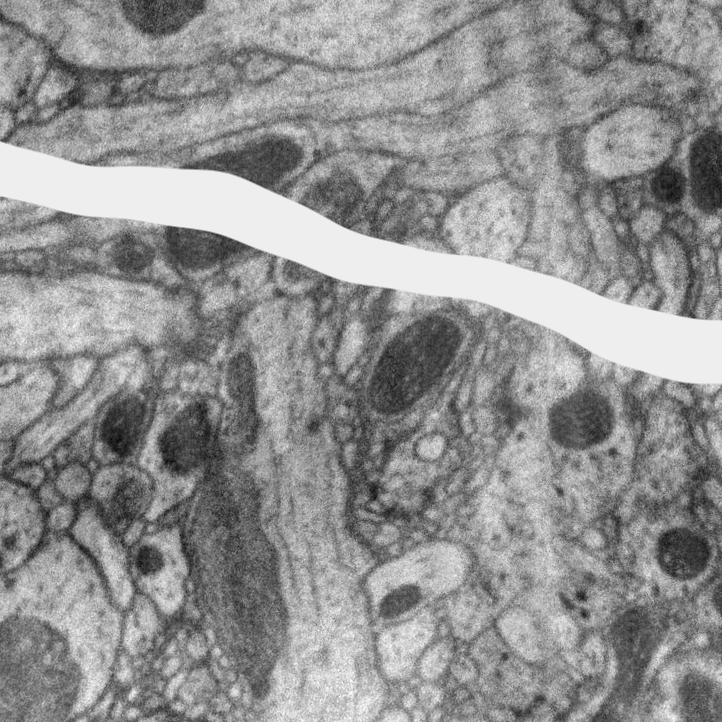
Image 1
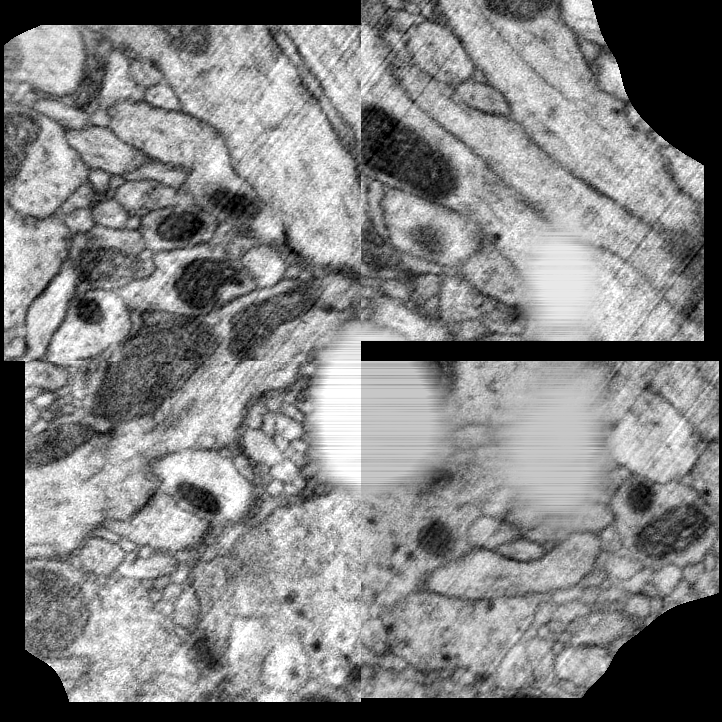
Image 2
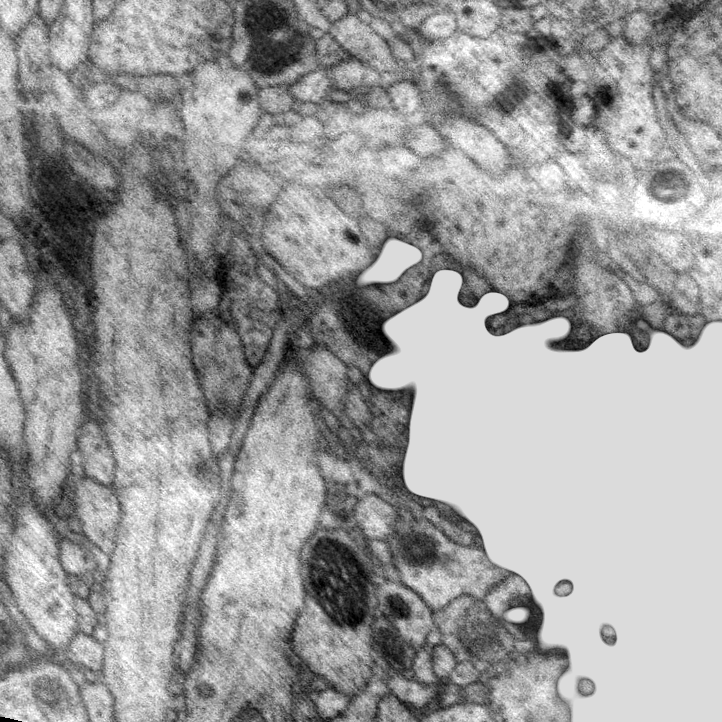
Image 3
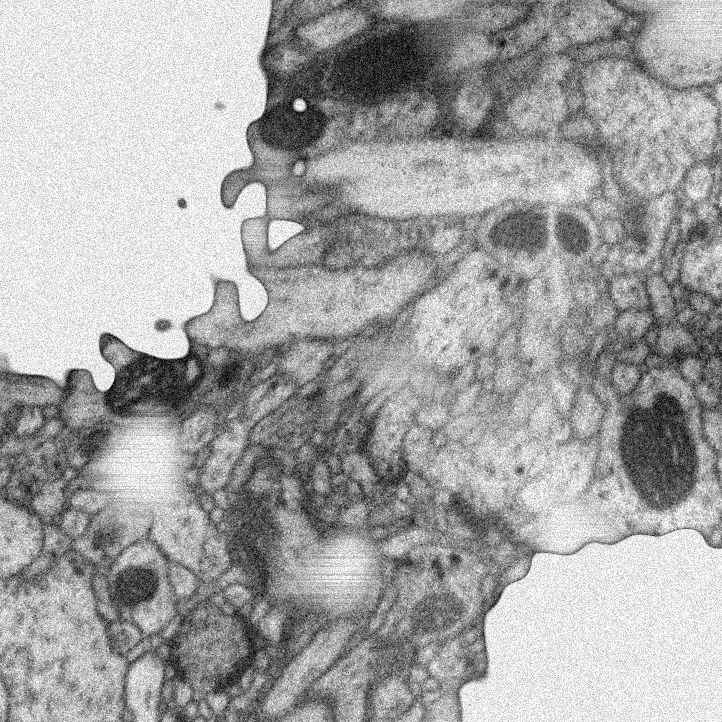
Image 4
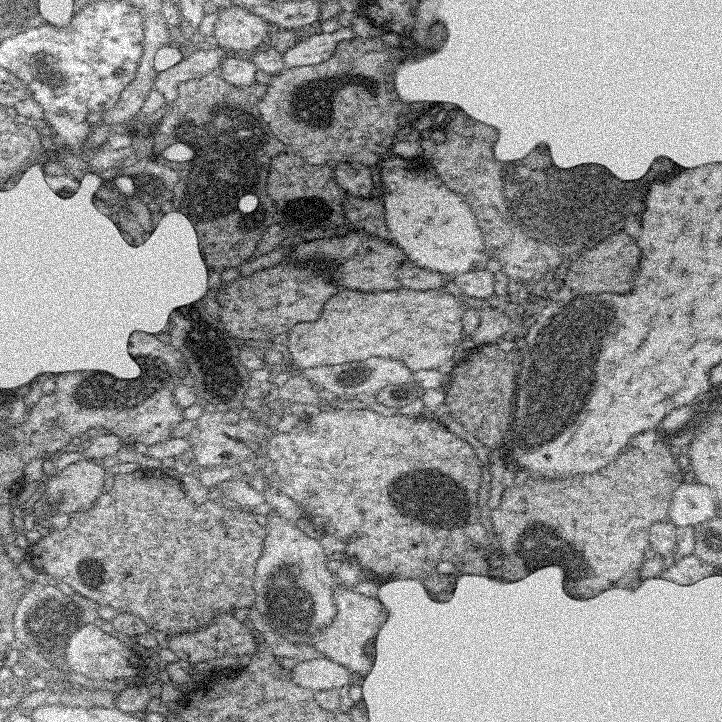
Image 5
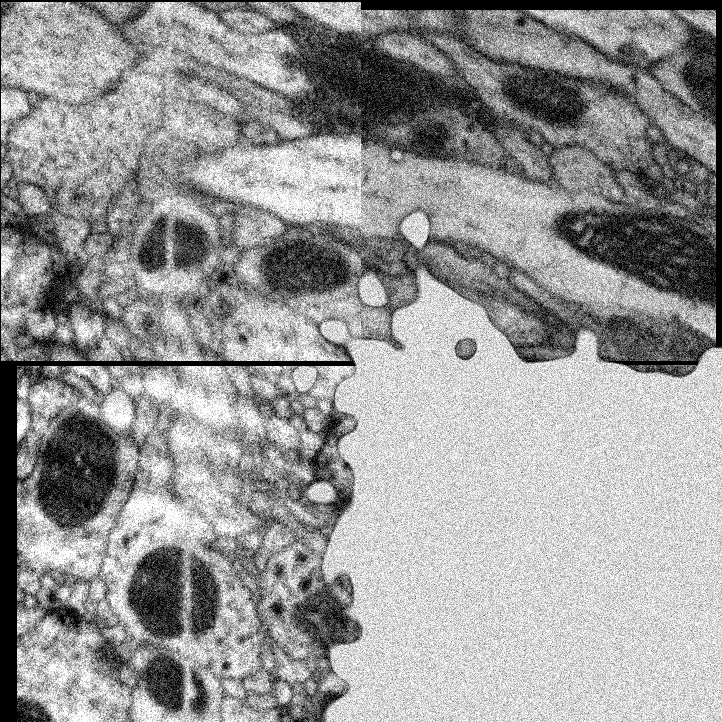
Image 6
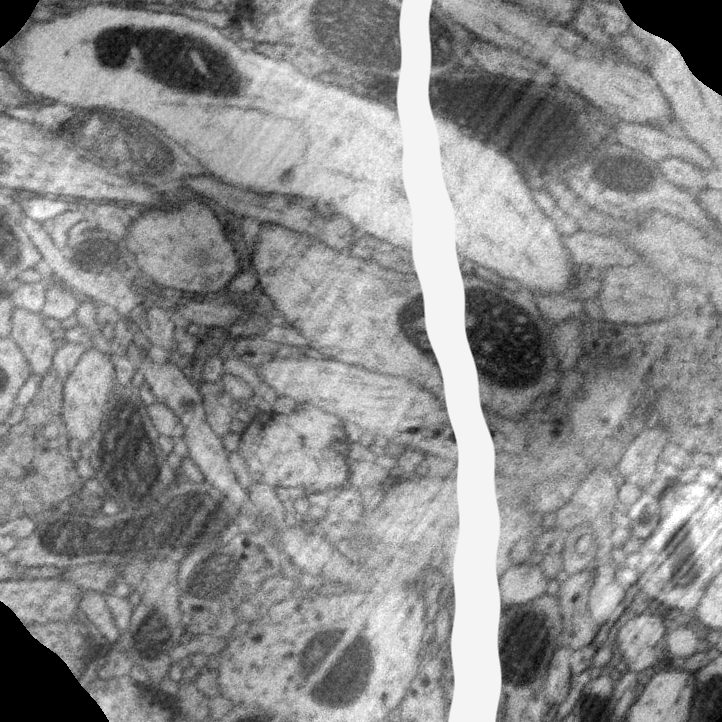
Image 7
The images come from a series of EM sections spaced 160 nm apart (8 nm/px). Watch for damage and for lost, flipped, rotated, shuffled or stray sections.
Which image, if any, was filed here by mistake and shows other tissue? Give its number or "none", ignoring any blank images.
5

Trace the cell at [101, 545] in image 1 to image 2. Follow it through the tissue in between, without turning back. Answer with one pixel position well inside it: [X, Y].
[46, 314]

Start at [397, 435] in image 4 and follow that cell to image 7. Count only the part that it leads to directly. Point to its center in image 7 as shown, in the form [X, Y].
[307, 450]

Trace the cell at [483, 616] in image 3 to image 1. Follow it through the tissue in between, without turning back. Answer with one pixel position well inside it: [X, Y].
[123, 492]

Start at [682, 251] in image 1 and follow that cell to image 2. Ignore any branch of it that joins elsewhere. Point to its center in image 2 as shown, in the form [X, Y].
[484, 576]

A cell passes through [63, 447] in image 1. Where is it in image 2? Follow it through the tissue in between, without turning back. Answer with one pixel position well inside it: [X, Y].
[138, 198]

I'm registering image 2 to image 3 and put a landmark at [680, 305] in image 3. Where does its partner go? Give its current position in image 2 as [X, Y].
[192, 601]

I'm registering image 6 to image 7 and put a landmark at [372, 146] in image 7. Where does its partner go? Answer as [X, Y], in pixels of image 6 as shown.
[477, 190]

